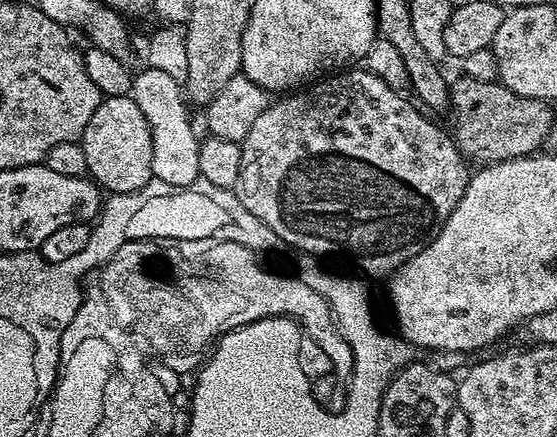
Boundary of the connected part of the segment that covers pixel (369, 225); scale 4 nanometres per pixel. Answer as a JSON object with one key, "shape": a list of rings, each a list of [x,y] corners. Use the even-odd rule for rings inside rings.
{"shape":[[[343,69],[338,73],[328,74],[326,77],[312,82],[306,89],[299,89],[294,93],[287,93],[276,98],[279,99],[276,103],[275,100],[268,102],[265,113],[261,113],[261,117],[257,117],[257,121],[253,121],[253,126],[249,128],[249,137],[245,137],[241,144],[241,173],[237,177],[233,190],[241,201],[241,205],[245,205],[245,209],[249,209],[249,213],[253,213],[253,217],[265,221],[265,225],[269,225],[269,229],[273,229],[273,233],[277,233],[280,244],[286,245],[296,252],[298,252],[297,250],[307,251],[303,253],[311,257],[336,255],[339,259],[348,259],[356,267],[356,269],[354,268],[356,272],[364,271],[364,273],[359,272],[364,276],[390,277],[413,257],[417,257],[417,253],[421,253],[421,249],[425,249],[432,243],[436,233],[443,228],[445,221],[453,213],[453,209],[457,209],[467,188],[469,163],[463,158],[459,148],[455,146],[451,135],[444,128],[442,131],[437,124],[430,123],[422,115],[424,112],[410,98],[406,99],[406,94],[393,90],[385,80],[377,77],[372,71],[351,70],[355,69]]]}

